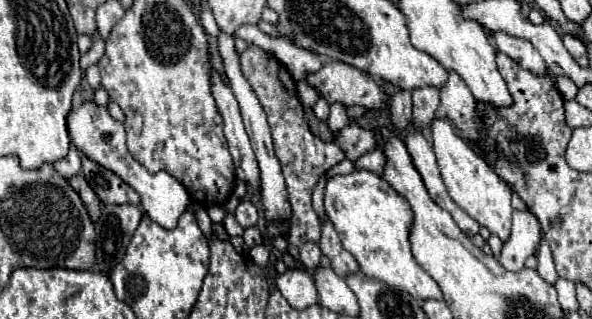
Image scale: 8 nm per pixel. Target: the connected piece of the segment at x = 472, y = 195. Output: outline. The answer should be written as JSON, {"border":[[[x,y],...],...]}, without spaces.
{"border":[[[432,119],[432,139],[434,139],[434,153],[438,157],[438,167],[442,179],[448,187],[452,201],[464,209],[470,217],[474,217],[480,225],[488,227],[490,233],[496,233],[502,241],[508,239],[510,225],[512,225],[512,189],[510,185],[498,177],[494,167],[486,161],[486,157],[470,147],[452,127],[448,119]]]}

